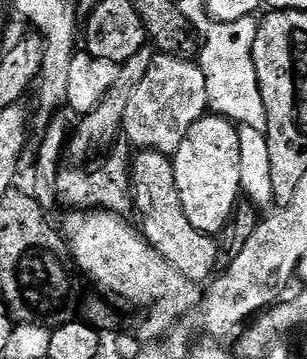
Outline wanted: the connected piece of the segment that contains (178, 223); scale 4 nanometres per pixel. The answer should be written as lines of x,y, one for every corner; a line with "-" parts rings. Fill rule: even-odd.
155,150
135,153
130,168
130,181
132,206
136,214
138,210
138,218
142,221
142,237
164,261
176,268
176,272
180,272
188,281
209,283
216,270
217,241
211,235
201,234
196,228
192,228
192,224
188,224
188,216
184,216
176,192
173,161

